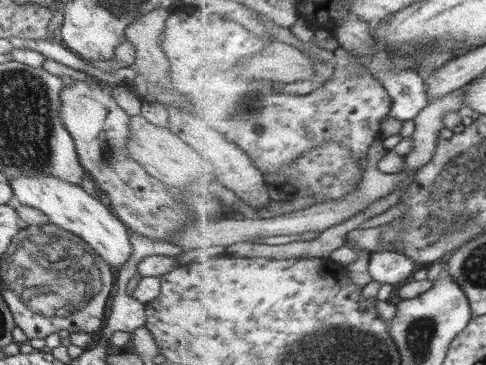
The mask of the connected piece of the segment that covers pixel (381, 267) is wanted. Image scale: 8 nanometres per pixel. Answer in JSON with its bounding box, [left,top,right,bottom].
[369,250,419,285]

